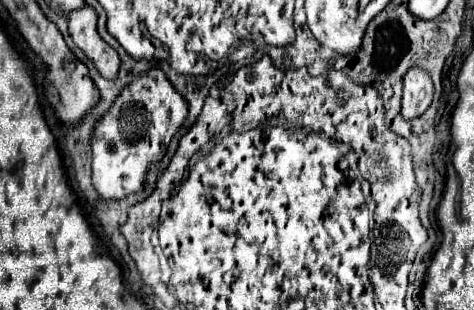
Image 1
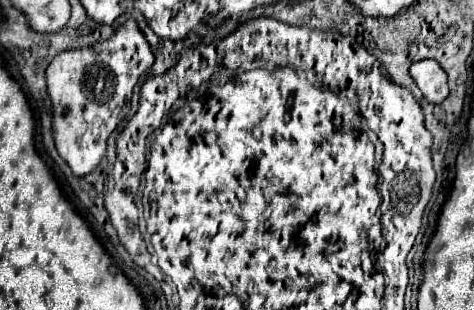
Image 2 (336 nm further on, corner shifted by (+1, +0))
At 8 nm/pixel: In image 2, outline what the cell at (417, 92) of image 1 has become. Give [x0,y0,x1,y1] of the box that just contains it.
[410,59,448,103]

